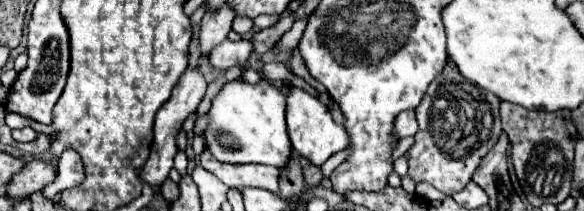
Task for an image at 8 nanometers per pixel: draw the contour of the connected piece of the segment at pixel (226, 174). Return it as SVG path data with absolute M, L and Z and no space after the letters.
M208 149L200 155L200 165L214 173L224 185L228 187L260 187L266 191L276 193L278 191L278 175L280 169L276 167L264 167L264 165L228 165L216 161Z

